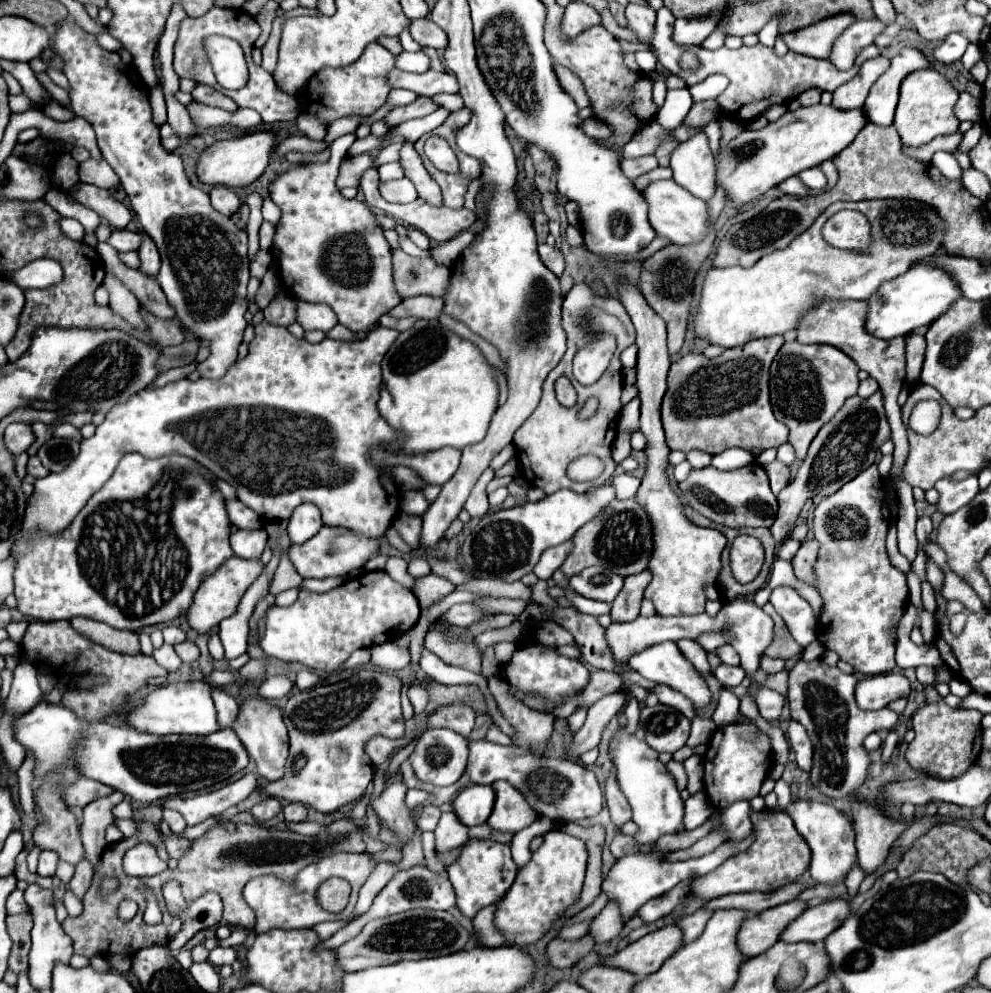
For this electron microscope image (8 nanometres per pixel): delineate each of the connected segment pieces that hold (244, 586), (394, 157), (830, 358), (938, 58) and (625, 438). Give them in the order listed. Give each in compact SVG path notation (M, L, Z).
M232 556L224 562L224 566L220 566L220 570L216 574L212 574L208 580L202 582L202 586L198 588L196 596L194 596L194 602L192 602L192 608L188 610L186 618L188 618L188 624L196 630L196 632L210 632L214 626L220 624L220 620L232 616L236 612L236 606L238 602L242 600L244 592L250 588L250 584L262 574L264 570L264 564L260 560L244 560L244 558L238 558L238 556Z
M388 144L388 146L384 146L380 152L378 152L378 156L374 158L374 168L380 168L382 164L386 164L386 162L396 162L398 161L398 150L402 148L402 144Z
M796 340L786 342L780 348L770 368L770 402L776 420L784 422L790 428L788 442L794 446L798 460L804 460L808 446L818 434L818 430L842 408L846 398L856 394L856 390L858 390L858 366L840 348L830 344L800 344Z
M950 34L940 46L936 46L936 50L934 50L934 62L952 64L952 62L962 58L966 46L968 46L968 40L962 34Z
M618 434L612 444L612 458L616 464L620 464L624 458L630 456L630 434Z

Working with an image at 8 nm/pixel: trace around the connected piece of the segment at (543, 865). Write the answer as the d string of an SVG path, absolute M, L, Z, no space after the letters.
M562 830L544 834L542 846L532 852L530 862L518 870L514 884L496 906L494 924L506 938L506 944L534 944L564 918L566 910L580 900L586 860L588 852L582 840L572 838Z

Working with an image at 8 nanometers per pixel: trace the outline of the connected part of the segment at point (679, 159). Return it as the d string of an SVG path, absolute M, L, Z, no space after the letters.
M696 134L688 142L680 144L672 154L670 168L674 170L674 180L690 194L702 200L710 200L714 196L716 168L706 134Z

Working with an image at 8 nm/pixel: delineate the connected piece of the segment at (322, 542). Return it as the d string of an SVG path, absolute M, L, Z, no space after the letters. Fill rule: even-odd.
M322 526L320 532L306 540L300 546L290 548L290 560L296 566L302 578L330 578L330 576L346 576L352 570L360 570L372 554L378 554L380 538L356 536L356 532L348 532L348 528L328 528Z

